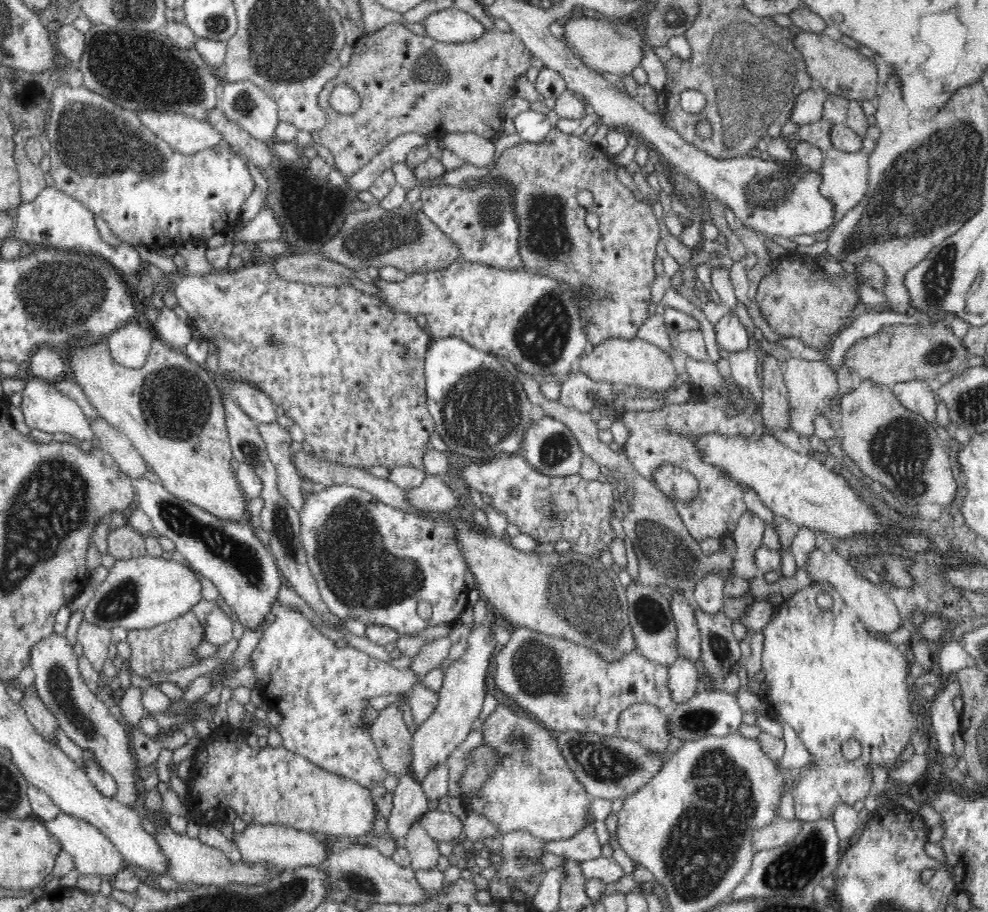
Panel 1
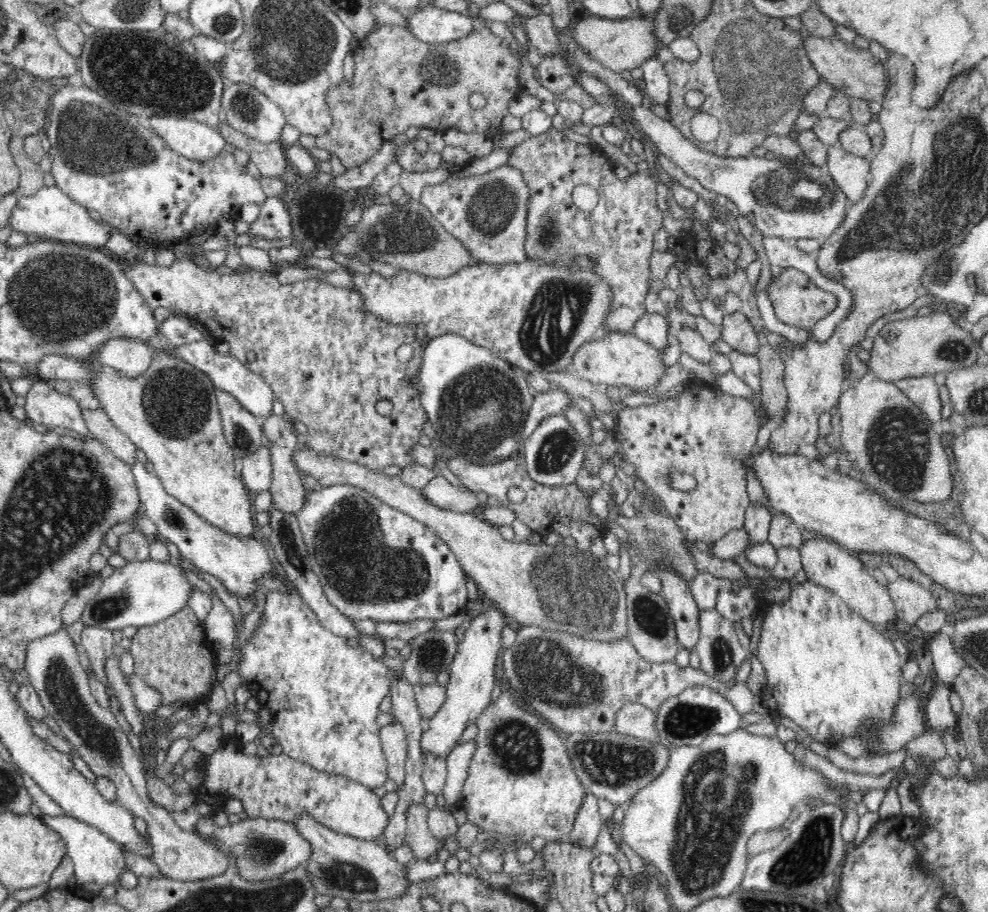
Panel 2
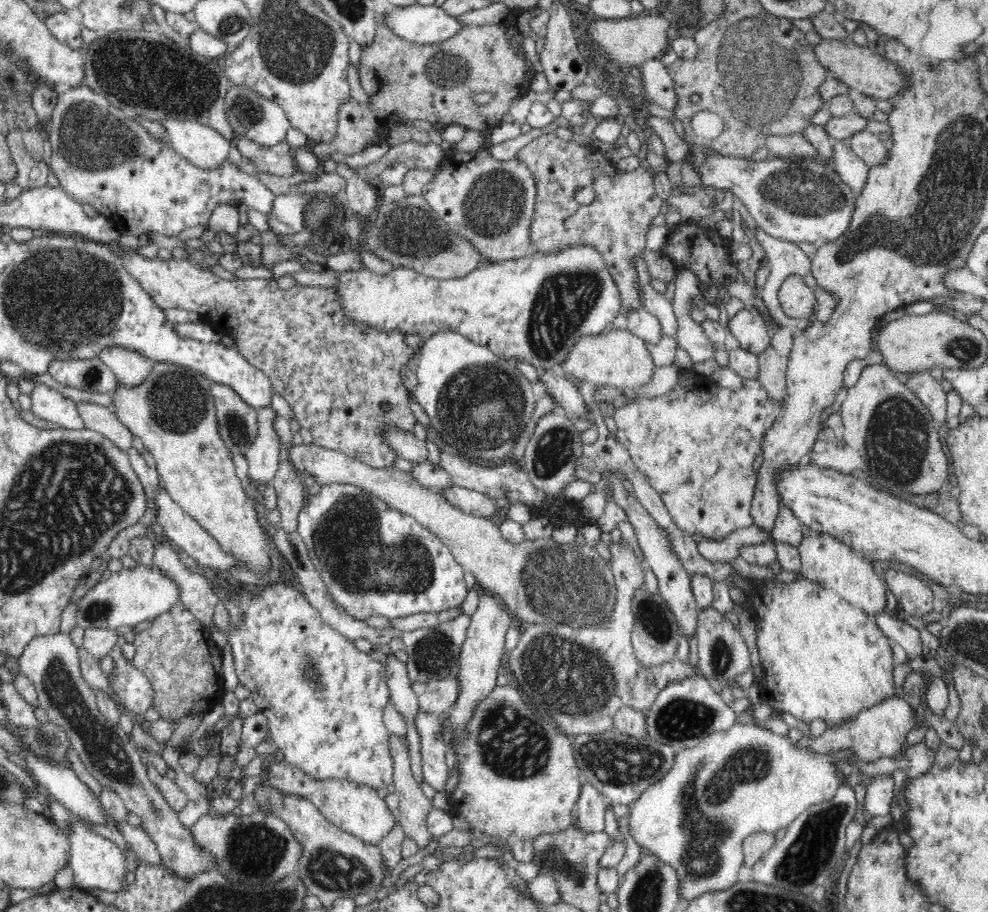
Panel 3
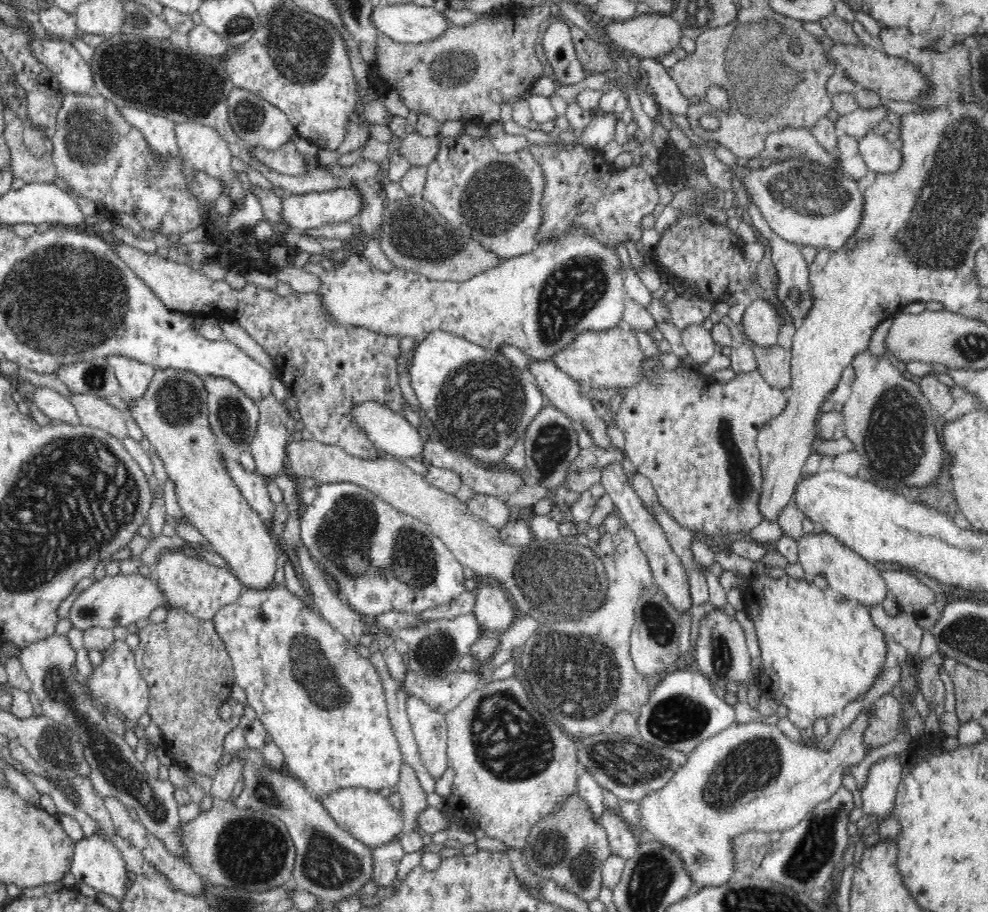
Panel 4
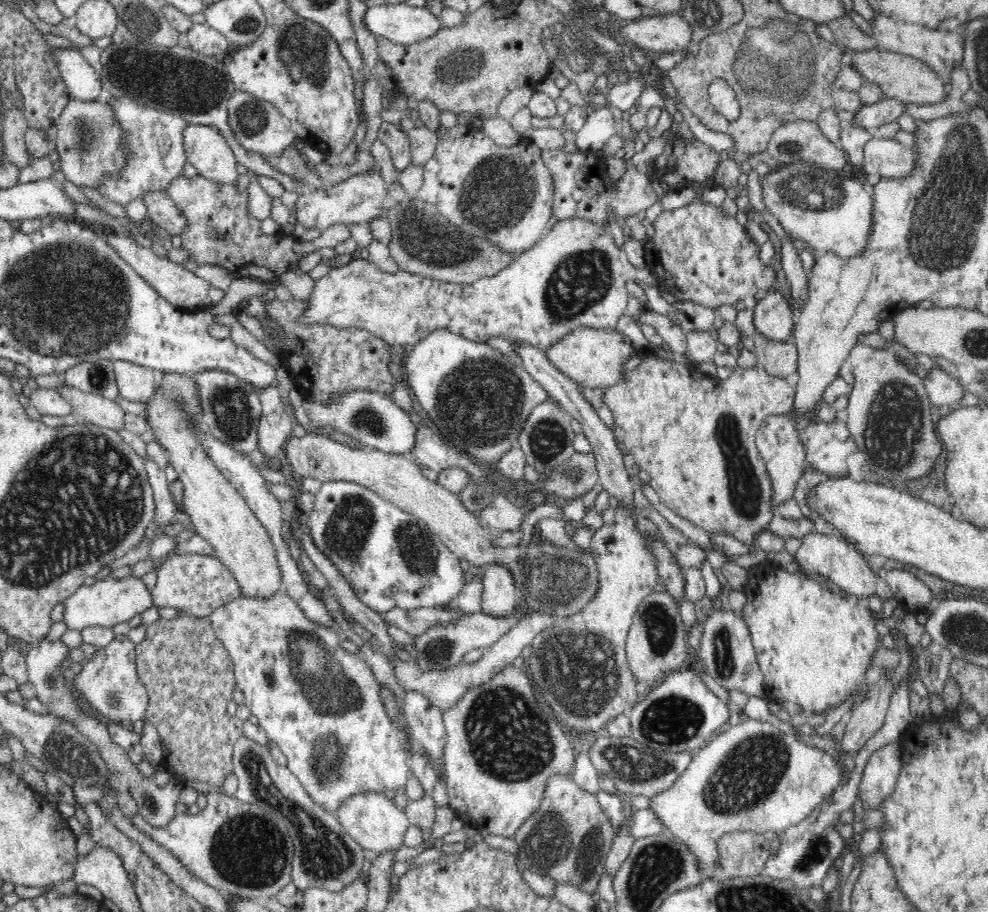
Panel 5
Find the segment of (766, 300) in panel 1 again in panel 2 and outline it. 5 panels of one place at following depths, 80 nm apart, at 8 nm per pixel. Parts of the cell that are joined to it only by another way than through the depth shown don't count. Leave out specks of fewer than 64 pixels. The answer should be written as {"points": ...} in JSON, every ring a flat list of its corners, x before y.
{"points":[[786,268,780,272,780,276,772,277,772,282,766,287,766,293,768,293,774,313,780,318,780,321,798,327,808,335,812,334,814,324,837,305,837,296,833,292,826,292,818,288,806,274,795,268]]}

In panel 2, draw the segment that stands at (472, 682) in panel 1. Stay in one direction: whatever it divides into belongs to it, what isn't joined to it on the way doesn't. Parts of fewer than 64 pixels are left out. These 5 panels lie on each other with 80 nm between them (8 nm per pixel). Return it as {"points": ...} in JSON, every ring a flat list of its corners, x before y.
{"points":[[484,601,479,613,473,618,469,628,463,635,463,639,457,646,457,653,448,666,450,678,446,687,446,702,435,716,426,720,428,724,422,732,422,756,426,753,434,753,446,758,451,750,458,746,460,736,468,726,474,725,478,716,484,712,483,708,489,705,492,690,496,687,496,662,498,654,502,650,502,631,506,627,504,613,498,610,494,604]]}

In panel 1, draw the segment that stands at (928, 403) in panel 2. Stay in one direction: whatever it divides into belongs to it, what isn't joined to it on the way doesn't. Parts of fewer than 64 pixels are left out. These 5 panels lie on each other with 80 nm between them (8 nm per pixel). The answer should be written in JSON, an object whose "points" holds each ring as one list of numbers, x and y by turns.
{"points":[[916,380,896,383,891,386,896,399,912,411,919,414,928,422,936,420,936,395,934,394,935,383,931,380]]}

